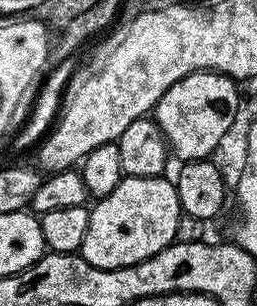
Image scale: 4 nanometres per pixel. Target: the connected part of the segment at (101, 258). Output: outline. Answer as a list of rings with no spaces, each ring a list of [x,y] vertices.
[[[124,177],[109,192],[90,207],[89,232],[85,232],[83,259],[97,268],[125,268],[161,252],[175,241],[181,215],[179,197],[170,177]]]

